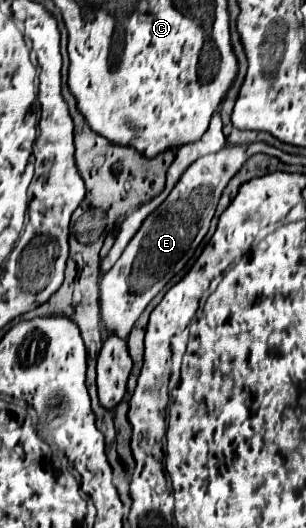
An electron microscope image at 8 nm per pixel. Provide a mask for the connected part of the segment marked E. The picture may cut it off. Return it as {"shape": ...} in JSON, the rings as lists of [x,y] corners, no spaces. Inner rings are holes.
{"shape":[[[266,143],[226,145],[218,153],[200,157],[184,171],[184,175],[180,177],[172,193],[166,197],[166,201],[144,219],[142,227],[128,243],[122,257],[100,279],[100,317],[106,331],[116,331],[124,339],[128,337],[132,325],[146,309],[146,305],[196,253],[196,249],[208,233],[210,221],[216,211],[216,203],[224,187],[238,173],[244,161],[256,153],[268,153],[272,157],[282,159],[282,151]]]}

